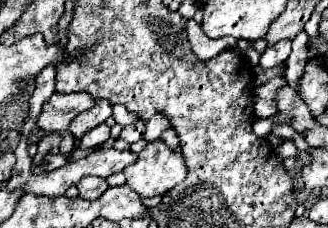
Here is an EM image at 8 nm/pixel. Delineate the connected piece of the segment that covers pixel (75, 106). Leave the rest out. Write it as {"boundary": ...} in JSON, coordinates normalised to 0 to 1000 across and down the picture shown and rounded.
{"boundary":[[[165,404],[159,430],[128,465],[128,491],[110,526],[110,561],[140,579],[201,579],[213,535],[274,474],[293,439],[268,421],[262,404],[226,404],[226,412],[177,412]]]}

